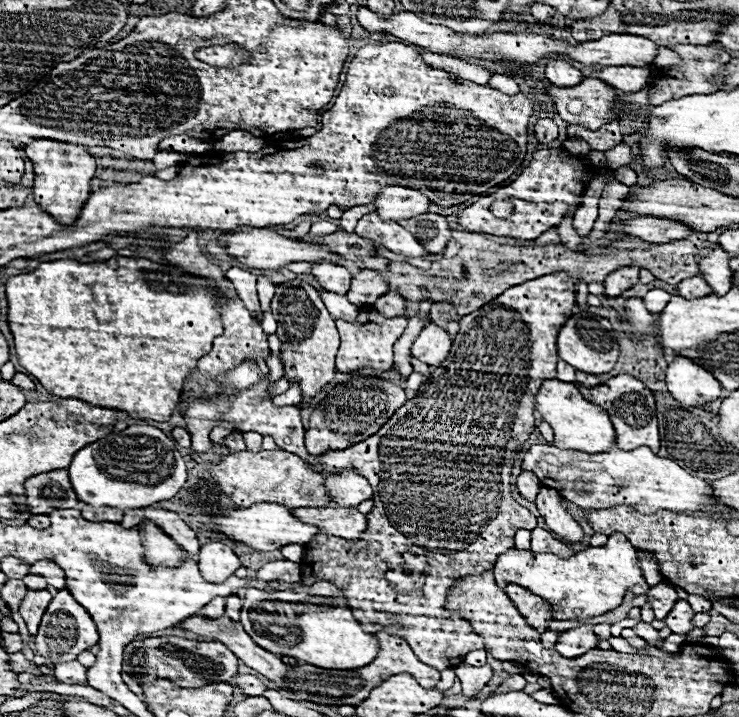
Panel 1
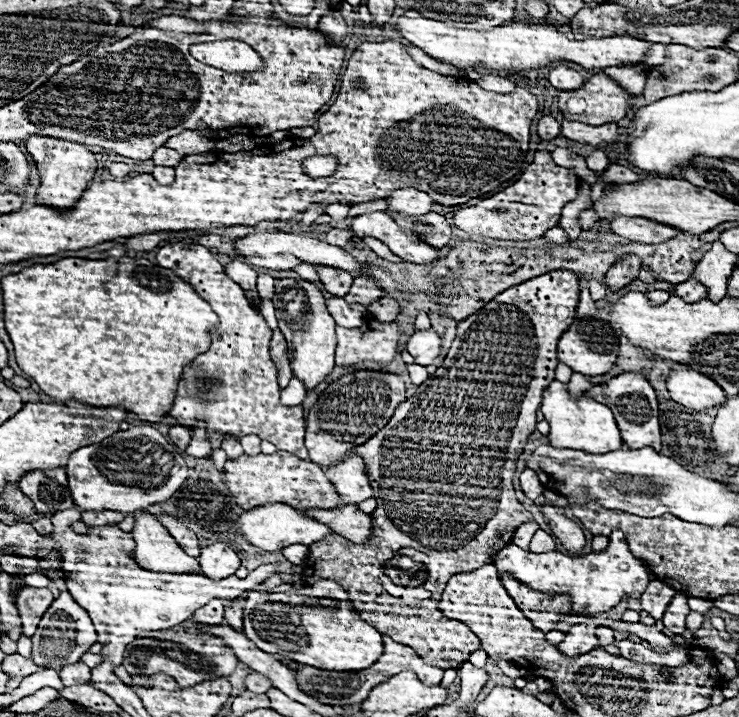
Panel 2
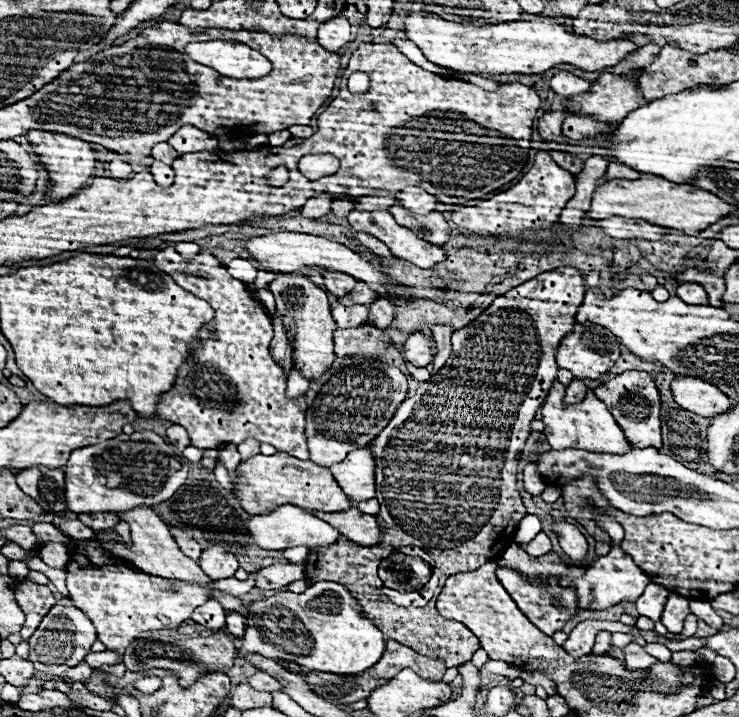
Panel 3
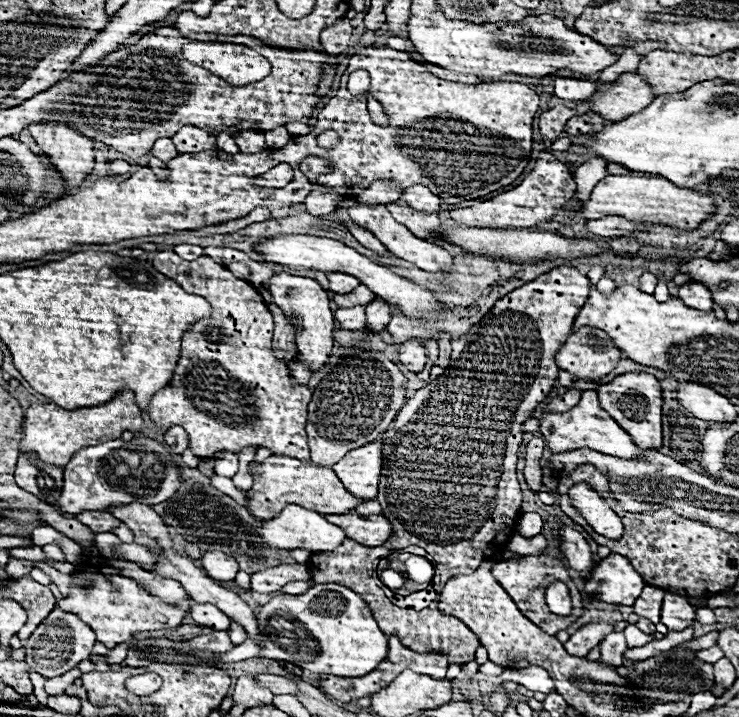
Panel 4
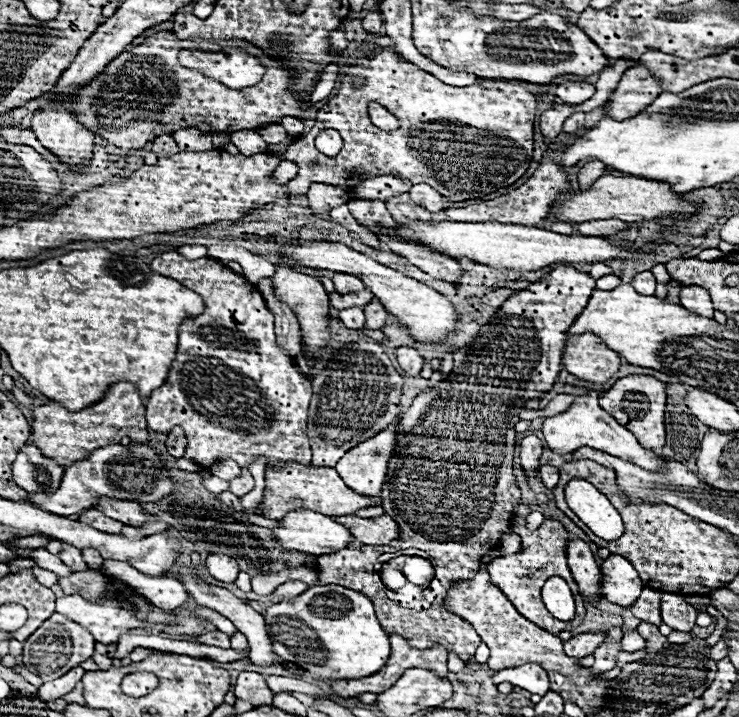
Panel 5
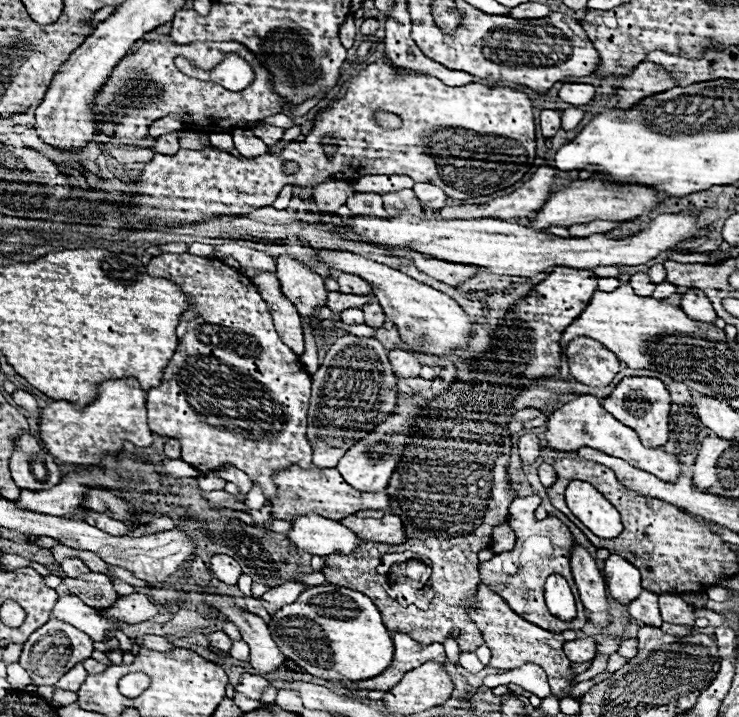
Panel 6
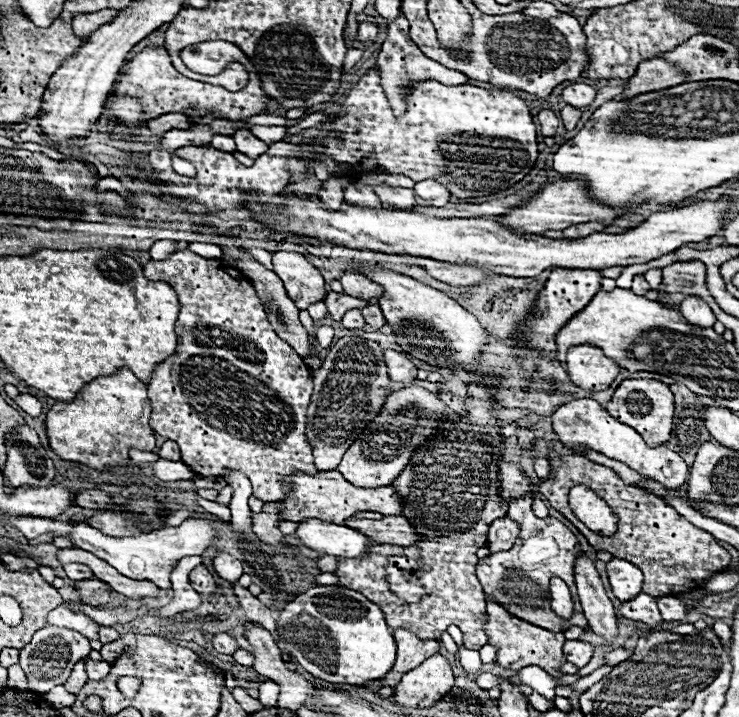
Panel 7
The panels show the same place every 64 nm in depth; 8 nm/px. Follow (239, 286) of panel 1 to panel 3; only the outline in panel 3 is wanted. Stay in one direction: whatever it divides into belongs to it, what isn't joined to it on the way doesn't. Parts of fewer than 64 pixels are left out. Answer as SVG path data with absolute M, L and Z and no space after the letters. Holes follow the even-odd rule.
M234 258L228 266L227 271L236 278L236 280L242 280L246 286L250 286L250 290L256 294L256 288L254 288L254 278L256 278L256 268L252 266L250 260L244 260L244 258Z

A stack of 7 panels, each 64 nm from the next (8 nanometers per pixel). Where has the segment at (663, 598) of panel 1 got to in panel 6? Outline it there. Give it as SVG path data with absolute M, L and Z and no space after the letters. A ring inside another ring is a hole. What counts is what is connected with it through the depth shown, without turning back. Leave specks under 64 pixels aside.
M642 590L642 594L634 602L628 604L628 614L636 620L642 620L648 626L662 624L660 610L658 610L658 596L654 596L654 592Z

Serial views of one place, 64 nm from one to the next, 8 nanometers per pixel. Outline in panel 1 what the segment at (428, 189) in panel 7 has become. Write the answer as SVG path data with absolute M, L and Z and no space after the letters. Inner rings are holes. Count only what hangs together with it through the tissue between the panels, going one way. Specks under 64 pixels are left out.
M386 186L374 200L378 216L382 220L392 220L392 222L426 214L428 204L430 200L420 190L406 186Z

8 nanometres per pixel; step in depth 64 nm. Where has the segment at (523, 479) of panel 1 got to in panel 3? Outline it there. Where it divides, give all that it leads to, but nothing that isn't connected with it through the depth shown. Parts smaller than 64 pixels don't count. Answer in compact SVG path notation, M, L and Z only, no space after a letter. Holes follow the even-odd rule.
M528 464L524 468L524 490L532 496L540 496L544 492L544 488L546 488L546 484L542 482L542 478L538 474L536 464Z

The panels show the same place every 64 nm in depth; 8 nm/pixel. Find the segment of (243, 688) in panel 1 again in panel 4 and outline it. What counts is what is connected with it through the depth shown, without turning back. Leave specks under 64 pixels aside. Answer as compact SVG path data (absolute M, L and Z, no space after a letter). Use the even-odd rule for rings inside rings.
M258 674L258 676L254 676L254 680L262 688L268 688L272 694L294 694L298 688L294 680L288 680L284 676L276 676L276 674Z

